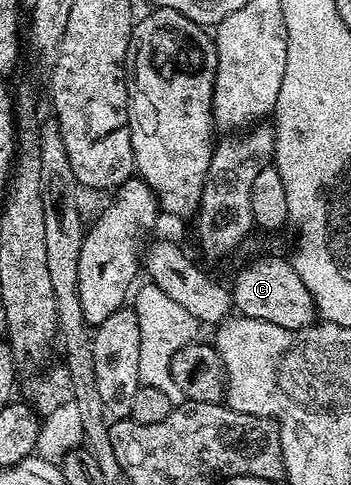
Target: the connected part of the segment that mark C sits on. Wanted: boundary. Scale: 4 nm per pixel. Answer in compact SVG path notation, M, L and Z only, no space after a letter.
M264 256L253 264L248 264L230 284L235 311L242 316L258 318L262 322L274 322L274 326L286 326L286 330L297 332L300 328L310 328L317 323L316 300L306 290L306 282L298 278L291 259L278 260L274 256Z

